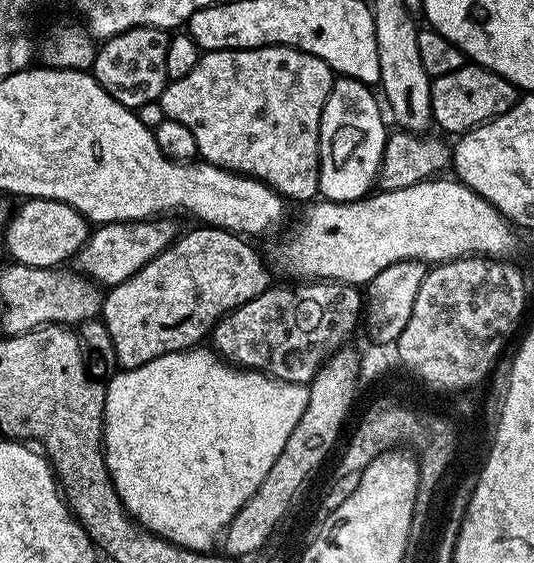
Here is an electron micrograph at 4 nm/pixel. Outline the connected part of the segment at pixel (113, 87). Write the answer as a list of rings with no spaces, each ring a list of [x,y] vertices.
[[[140,26],[133,28],[127,32],[121,32],[118,36],[114,36],[111,40],[105,41],[95,51],[94,62],[92,65],[92,75],[97,80],[98,85],[104,89],[116,102],[120,102],[125,108],[137,110],[145,104],[152,104],[162,95],[162,89],[168,83],[166,75],[166,67],[164,61],[168,59],[168,42],[170,36],[161,28],[149,28],[148,26]]]

